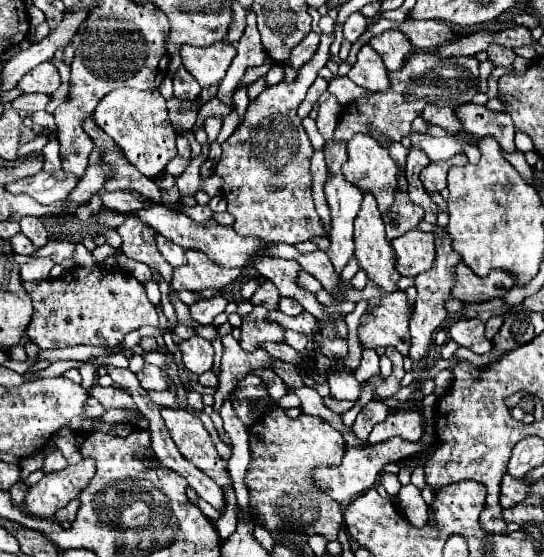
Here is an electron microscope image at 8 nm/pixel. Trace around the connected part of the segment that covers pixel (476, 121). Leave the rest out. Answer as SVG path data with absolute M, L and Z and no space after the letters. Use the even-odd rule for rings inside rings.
M466 103L464 107L454 109L456 119L462 123L462 129L474 137L494 135L500 143L500 147L508 153L516 151L514 145L514 125L508 113L502 111L490 111L484 105Z

